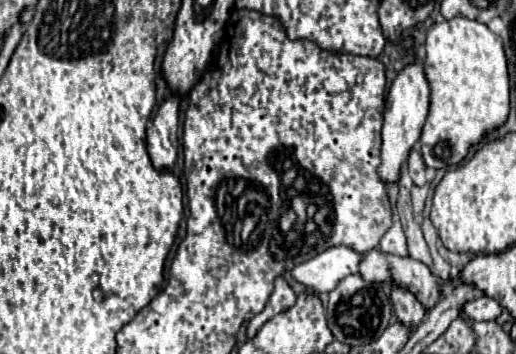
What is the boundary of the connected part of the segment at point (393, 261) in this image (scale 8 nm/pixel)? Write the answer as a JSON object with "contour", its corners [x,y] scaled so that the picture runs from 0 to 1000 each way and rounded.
{"contour":[[[717,706],[702,723],[698,774],[713,797],[764,791],[771,808],[787,808],[826,876],[841,870],[857,847],[857,825],[849,819],[853,785],[837,774],[837,763],[826,746],[795,723],[775,729],[736,706]]]}

